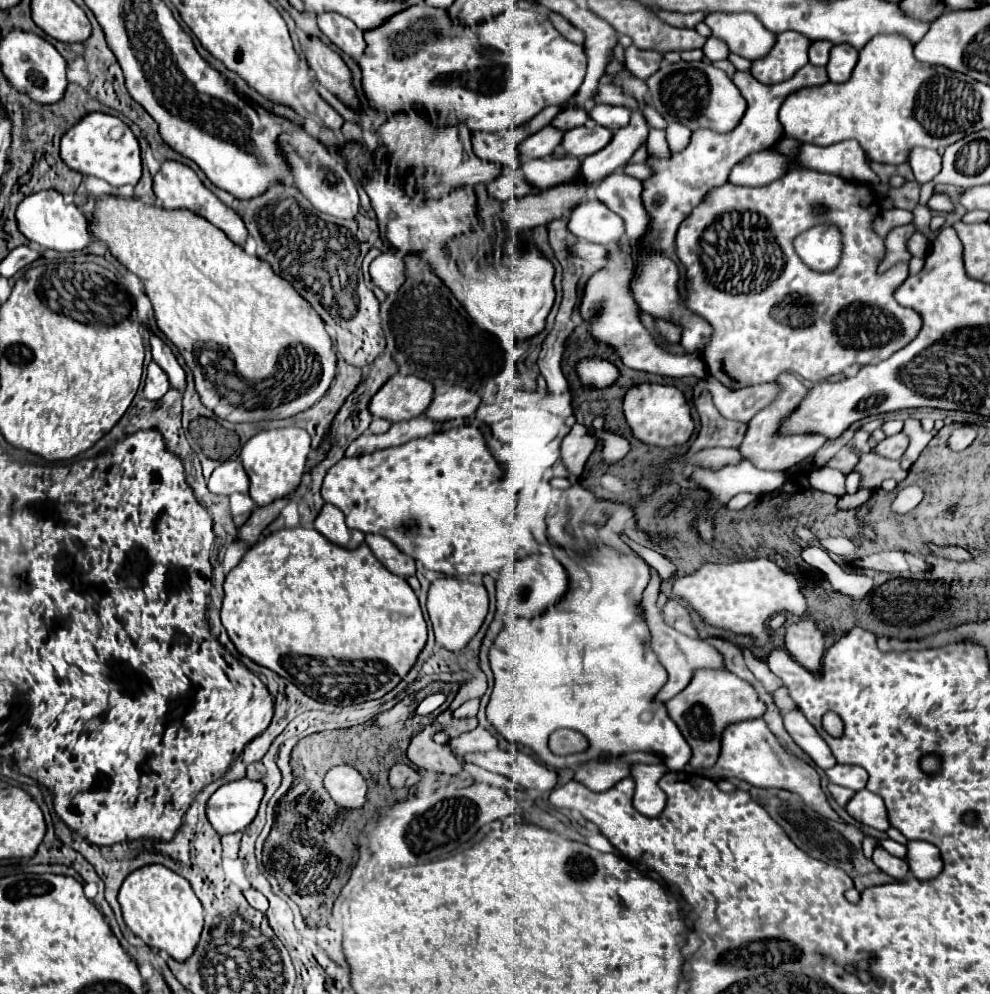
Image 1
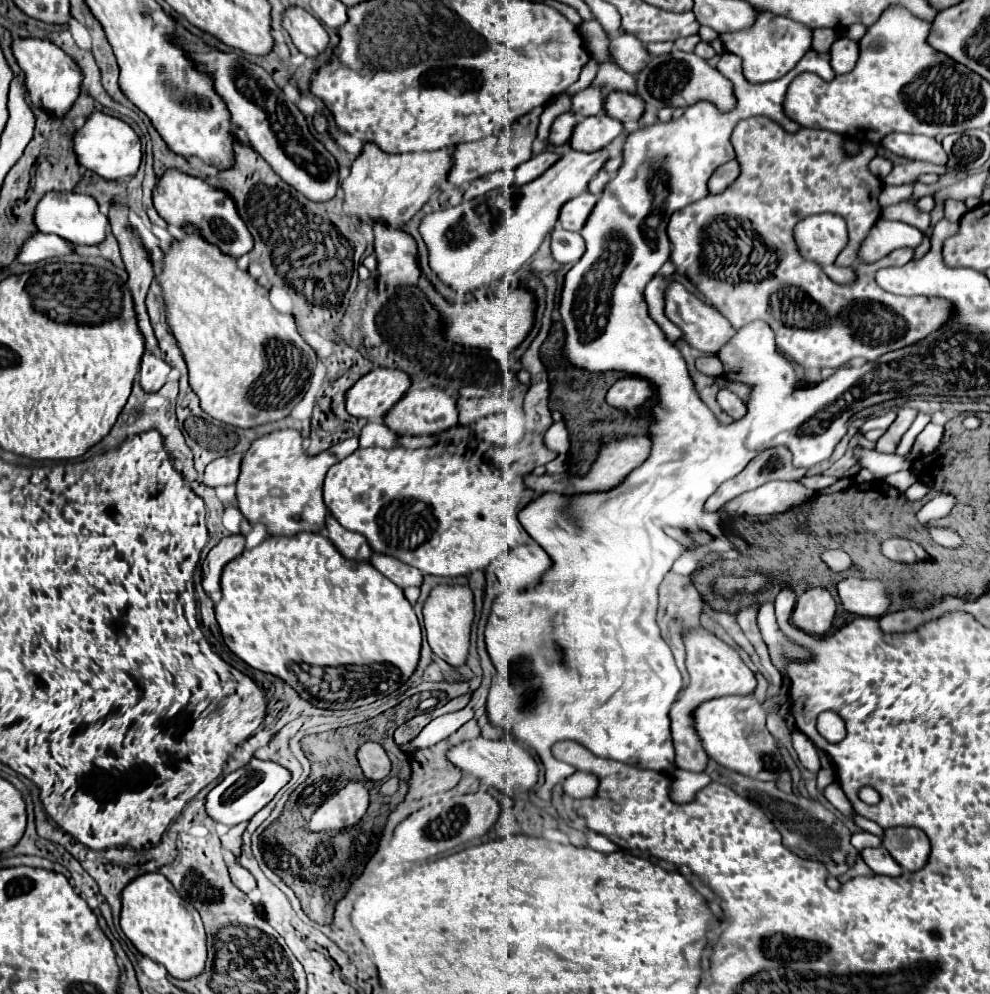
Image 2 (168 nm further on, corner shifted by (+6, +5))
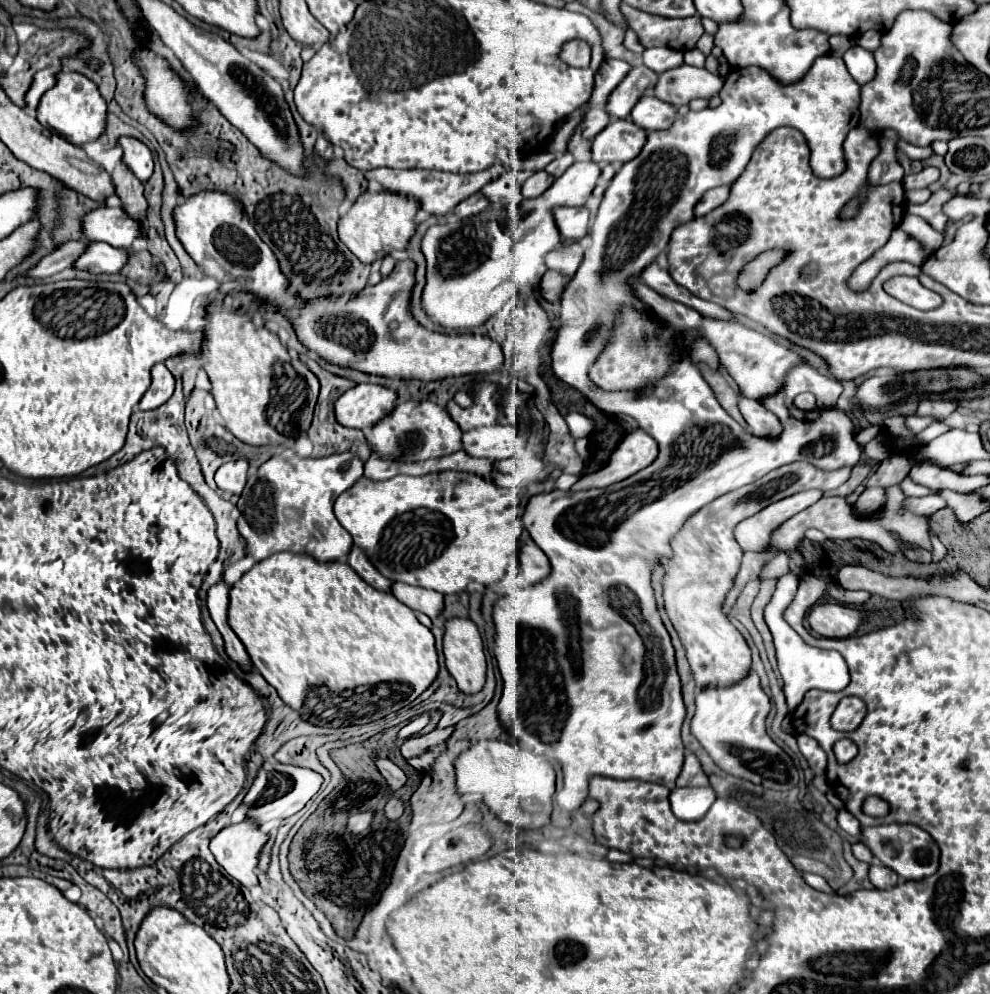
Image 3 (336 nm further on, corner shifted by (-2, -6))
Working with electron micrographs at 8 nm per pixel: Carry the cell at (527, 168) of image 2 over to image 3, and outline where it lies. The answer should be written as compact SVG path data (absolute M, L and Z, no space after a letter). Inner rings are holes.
M537 171L535 175L531 175L525 185L523 185L523 197L525 199L535 199L541 193L545 193L549 187L553 185L553 177L545 171Z

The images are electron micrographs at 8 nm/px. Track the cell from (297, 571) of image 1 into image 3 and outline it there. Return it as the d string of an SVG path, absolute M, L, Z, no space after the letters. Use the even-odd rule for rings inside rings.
M271 555L231 587L229 625L243 641L253 667L277 689L279 697L307 723L319 727L363 725L395 713L415 701L439 673L433 633L417 621L407 605L397 601L393 595L367 585L347 563L341 561L315 563L309 555ZM323 687L333 693L323 695ZM323 701L329 705L327 709L323 709Z

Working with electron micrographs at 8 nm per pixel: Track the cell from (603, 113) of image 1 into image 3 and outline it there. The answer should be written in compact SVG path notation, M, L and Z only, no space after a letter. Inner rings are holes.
M643 95L639 103L631 111L631 121L645 131L655 131L655 129L667 129L673 125L673 119L677 115L677 107L665 105L665 101L659 101L653 95Z

